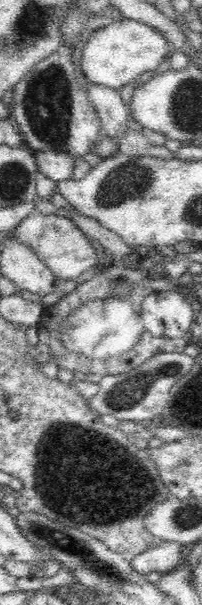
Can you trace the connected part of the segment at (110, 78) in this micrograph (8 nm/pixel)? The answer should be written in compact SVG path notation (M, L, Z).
M121 17L96 29L85 42L80 60L83 81L119 90L144 72L160 72L159 64L174 52L161 32L137 20Z

